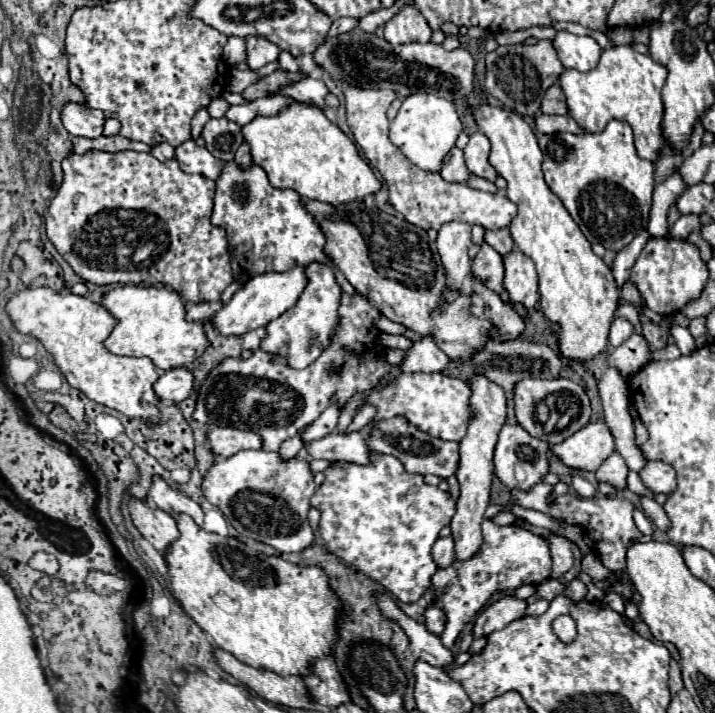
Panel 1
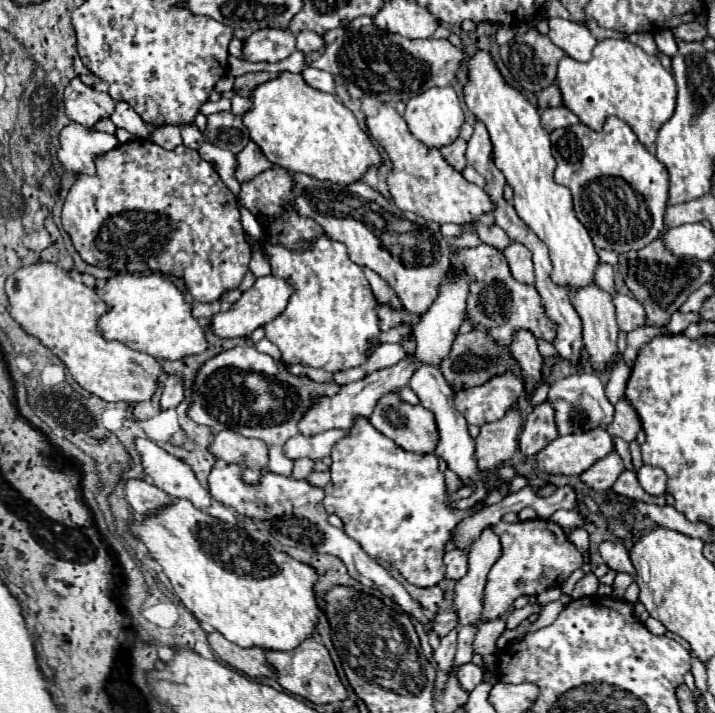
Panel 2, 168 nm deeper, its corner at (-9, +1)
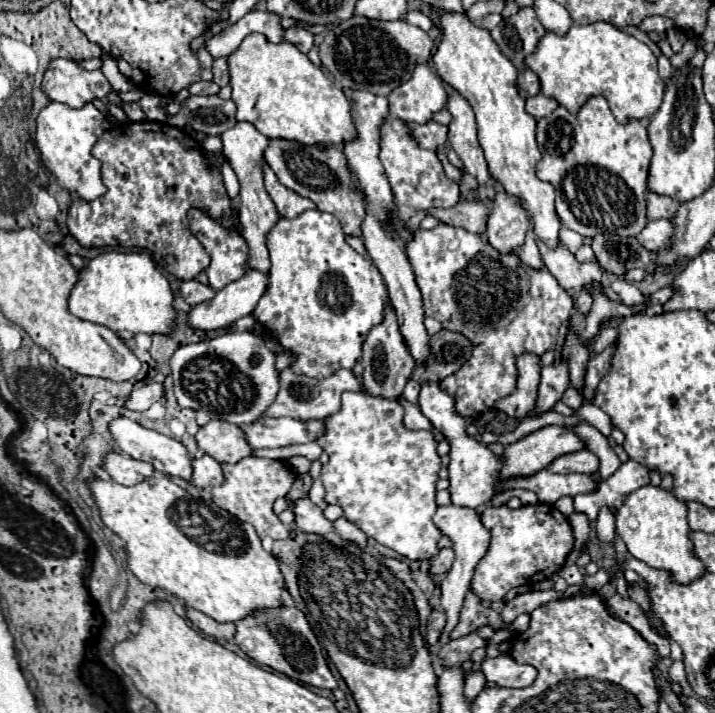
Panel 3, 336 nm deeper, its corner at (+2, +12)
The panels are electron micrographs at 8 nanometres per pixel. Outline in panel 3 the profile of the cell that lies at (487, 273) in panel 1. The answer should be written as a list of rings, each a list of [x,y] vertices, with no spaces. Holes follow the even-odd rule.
[[[438,224],[432,230],[418,228],[406,242],[416,282],[424,298],[426,316],[436,318],[442,328],[460,332],[472,342],[472,356],[440,386],[454,398],[462,418],[476,420],[496,400],[516,390],[516,358],[520,354],[544,354],[556,346],[560,328],[574,314],[574,302],[556,278],[544,268],[524,268],[516,252],[500,254],[482,236]]]

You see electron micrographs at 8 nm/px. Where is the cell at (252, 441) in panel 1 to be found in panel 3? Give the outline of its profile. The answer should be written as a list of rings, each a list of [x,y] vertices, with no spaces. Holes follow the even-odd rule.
[[[212,420],[202,426],[196,434],[196,442],[200,450],[204,450],[220,464],[240,462],[252,454],[252,448],[248,446],[240,426],[228,424],[224,420]]]

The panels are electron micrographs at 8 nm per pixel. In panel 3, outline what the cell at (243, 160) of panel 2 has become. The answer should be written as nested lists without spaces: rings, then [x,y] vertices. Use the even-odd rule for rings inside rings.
[[[236,122],[234,128],[230,128],[228,132],[222,134],[222,142],[224,142],[224,154],[230,162],[230,166],[234,168],[234,172],[240,178],[240,206],[238,206],[238,214],[240,214],[240,226],[242,226],[242,236],[248,242],[248,266],[252,270],[264,272],[268,274],[270,268],[270,260],[268,260],[268,248],[264,244],[268,232],[272,230],[272,226],[276,224],[276,220],[280,220],[276,206],[272,202],[272,198],[268,196],[268,192],[264,190],[264,182],[262,182],[262,168],[260,168],[260,160],[264,154],[264,148],[268,146],[268,138],[260,136],[260,132],[256,132],[254,124],[248,122]]]

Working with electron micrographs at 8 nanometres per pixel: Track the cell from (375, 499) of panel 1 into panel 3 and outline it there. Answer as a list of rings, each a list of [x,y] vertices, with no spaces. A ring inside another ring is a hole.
[[[344,392],[340,412],[324,420],[324,434],[316,440],[330,456],[322,466],[320,480],[326,488],[326,502],[342,506],[344,518],[354,522],[368,538],[378,540],[404,558],[424,560],[436,556],[438,540],[442,538],[442,532],[432,522],[436,512],[436,482],[442,464],[432,432],[406,430],[402,416],[404,408],[398,400],[368,396],[364,392]]]

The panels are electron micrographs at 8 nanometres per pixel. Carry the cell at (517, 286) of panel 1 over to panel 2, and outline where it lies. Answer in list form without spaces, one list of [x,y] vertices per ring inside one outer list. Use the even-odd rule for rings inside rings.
[[[511,243],[505,251],[507,263],[511,267],[511,275],[525,285],[533,285],[535,283],[535,271],[533,271],[533,259],[531,259],[531,251],[521,245],[521,243]]]

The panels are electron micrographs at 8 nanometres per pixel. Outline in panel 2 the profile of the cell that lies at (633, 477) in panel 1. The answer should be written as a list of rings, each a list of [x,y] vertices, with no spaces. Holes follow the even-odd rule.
[[[613,439],[615,441],[615,451],[623,457],[623,463],[625,463],[625,467],[629,469],[629,471],[635,471],[637,473],[637,469],[635,469],[635,465],[633,465],[633,461],[631,461],[631,451],[629,451],[629,443],[627,441],[623,441],[623,439]]]

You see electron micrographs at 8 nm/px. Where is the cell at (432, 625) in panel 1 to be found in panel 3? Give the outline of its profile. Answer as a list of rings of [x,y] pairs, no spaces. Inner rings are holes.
[[[434,610],[428,618],[428,632],[426,632],[426,642],[428,646],[434,646],[444,630],[444,624],[446,624],[446,614],[444,610]]]

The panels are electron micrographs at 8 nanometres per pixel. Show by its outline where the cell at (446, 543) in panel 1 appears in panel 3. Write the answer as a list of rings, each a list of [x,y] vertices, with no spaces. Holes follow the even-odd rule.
[[[442,548],[442,550],[430,560],[428,572],[430,572],[430,574],[444,574],[444,572],[448,572],[448,568],[452,566],[452,562],[454,562],[454,552],[452,552],[452,548]]]

